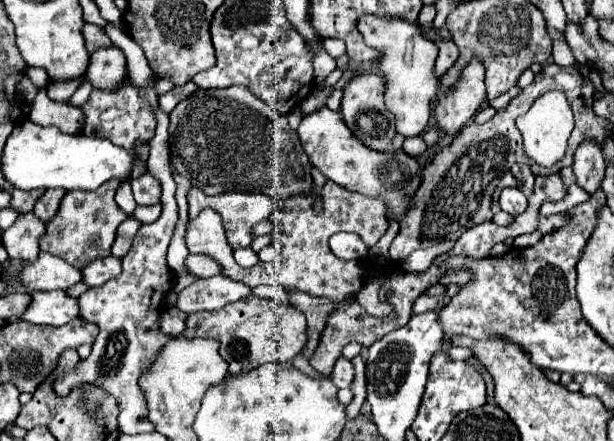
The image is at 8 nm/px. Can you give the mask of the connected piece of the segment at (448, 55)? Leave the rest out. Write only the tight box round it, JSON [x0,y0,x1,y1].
[419,25,459,77]

